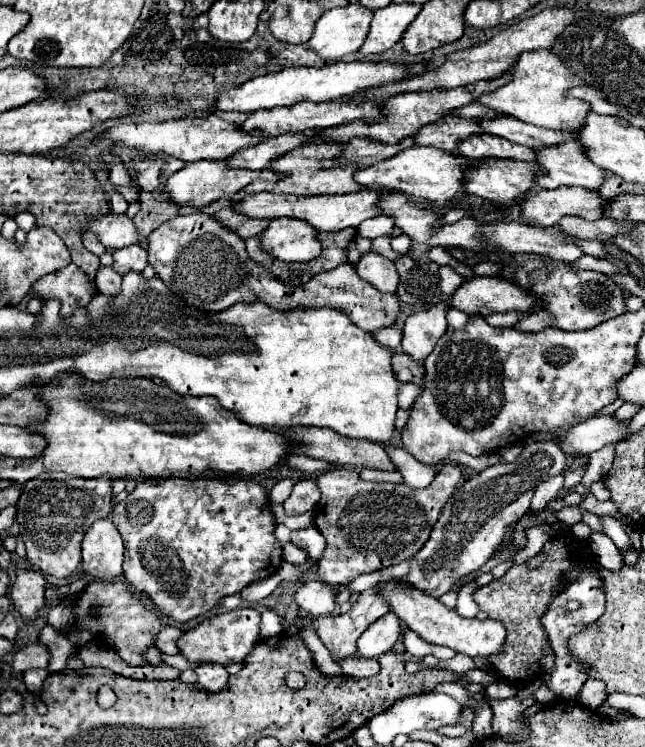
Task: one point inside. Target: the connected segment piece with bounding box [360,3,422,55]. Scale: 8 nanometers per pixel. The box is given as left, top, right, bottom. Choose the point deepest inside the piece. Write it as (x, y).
(388, 26)

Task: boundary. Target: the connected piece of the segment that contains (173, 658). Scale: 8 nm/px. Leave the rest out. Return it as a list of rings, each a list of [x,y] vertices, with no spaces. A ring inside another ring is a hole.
[[[163,654],[162,659],[167,665],[173,666],[180,670],[181,672],[185,670],[195,670],[196,667],[200,666],[200,663],[190,663],[189,661],[187,661],[186,658],[184,658],[180,654],[176,655]]]

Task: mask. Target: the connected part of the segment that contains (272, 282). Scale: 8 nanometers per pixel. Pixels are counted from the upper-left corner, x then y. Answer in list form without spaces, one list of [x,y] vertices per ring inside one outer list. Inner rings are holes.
[[[200,211],[178,215],[172,221],[162,223],[148,237],[148,263],[156,269],[156,275],[164,279],[164,283],[188,305],[206,311],[222,311],[240,301],[264,301],[278,311],[296,307],[332,307],[348,315],[354,325],[360,325],[360,329],[368,333],[376,333],[382,327],[394,325],[400,313],[398,297],[376,291],[376,287],[360,279],[350,263],[318,273],[310,279],[310,283],[300,287],[288,287],[280,283],[276,277],[272,277],[272,273],[248,259],[244,241],[240,237],[232,235],[232,231],[224,231],[220,223],[212,223],[212,215],[204,215]]]

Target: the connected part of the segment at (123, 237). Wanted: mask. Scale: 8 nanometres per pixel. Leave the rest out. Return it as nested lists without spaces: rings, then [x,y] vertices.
[[[102,215],[98,221],[90,223],[88,231],[96,233],[108,249],[122,249],[140,241],[138,229],[128,215]]]

